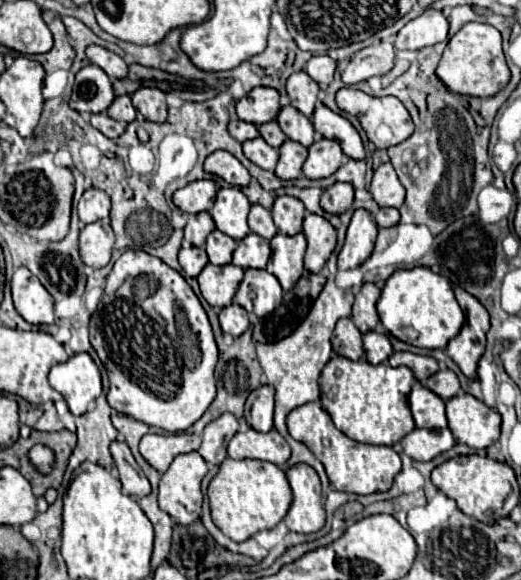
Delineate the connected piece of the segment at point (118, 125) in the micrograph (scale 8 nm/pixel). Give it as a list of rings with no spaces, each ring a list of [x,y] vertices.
[[[95,113],[95,115],[91,115],[91,125],[95,129],[99,129],[103,135],[107,135],[109,139],[117,139],[119,135],[123,135],[123,131],[127,127],[123,121],[111,119],[107,113]]]

